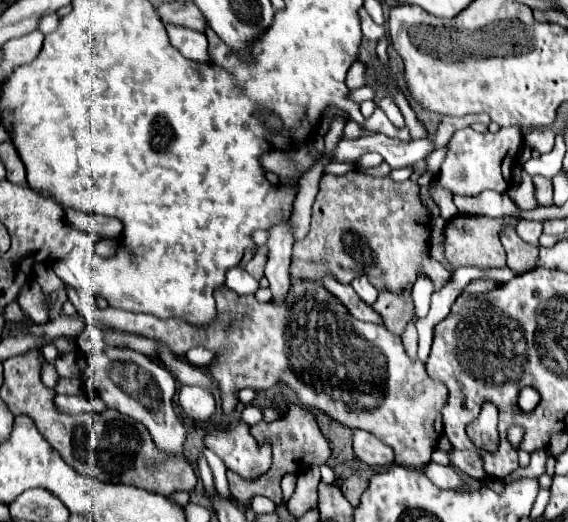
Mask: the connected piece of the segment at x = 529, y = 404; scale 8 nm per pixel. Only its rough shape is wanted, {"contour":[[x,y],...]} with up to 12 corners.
{"contour":[[522,388],[518,406],[532,412],[540,402],[536,388]]}

